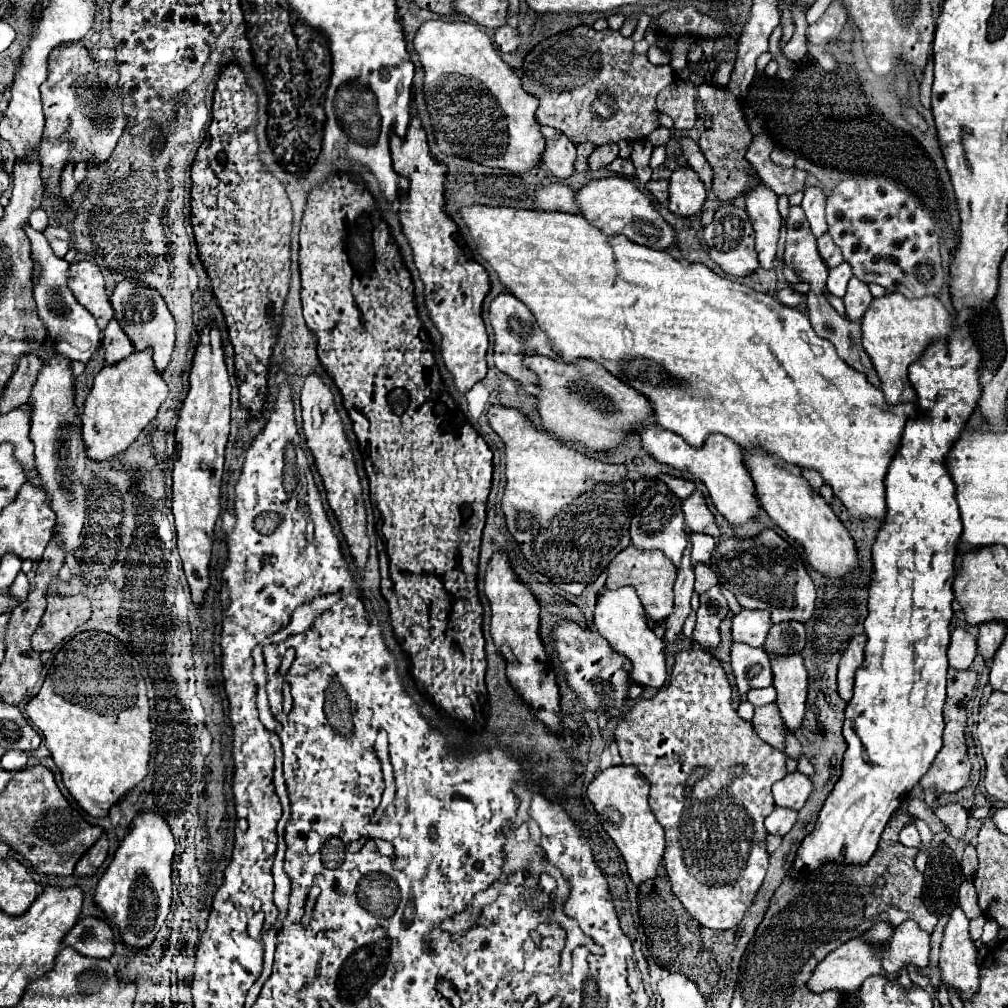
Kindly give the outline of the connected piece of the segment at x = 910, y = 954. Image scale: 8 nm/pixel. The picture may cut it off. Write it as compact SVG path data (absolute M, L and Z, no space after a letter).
M906 920L900 926L896 926L892 942L890 942L890 950L878 950L878 948L872 948L868 942L864 942L864 938L854 938L842 944L840 948L836 948L834 952L830 952L814 968L814 974L808 980L808 990L812 992L838 990L838 992L850 994L856 988L860 988L864 978L872 974L890 974L890 978L896 978L900 970L908 964L916 964L918 968L924 968L928 964L928 952L930 952L930 934L920 930L914 920Z

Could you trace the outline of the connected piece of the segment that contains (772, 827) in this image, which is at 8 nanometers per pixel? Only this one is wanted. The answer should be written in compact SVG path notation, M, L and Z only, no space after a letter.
M778 806L778 808L766 818L766 830L768 830L768 834L784 836L786 832L790 832L790 828L792 828L794 822L796 822L796 818L798 818L798 812L796 812L796 810Z

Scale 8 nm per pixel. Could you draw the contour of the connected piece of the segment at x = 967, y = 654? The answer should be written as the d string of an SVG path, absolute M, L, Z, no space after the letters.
M956 628L948 646L948 664L954 670L968 670L976 658L976 638L964 628Z

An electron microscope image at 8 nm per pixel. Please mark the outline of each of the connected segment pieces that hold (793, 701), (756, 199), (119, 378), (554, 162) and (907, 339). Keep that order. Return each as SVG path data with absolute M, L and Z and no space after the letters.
M800 654L794 656L772 656L774 688L778 692L776 704L782 714L784 724L796 732L800 730L806 714L806 696L808 696L808 674Z
M758 180L750 190L746 190L744 200L752 228L756 232L756 252L760 266L768 270L774 266L776 242L780 234L780 214L776 208L778 196Z
M152 350L132 352L128 358L104 366L94 378L82 412L82 438L88 458L108 460L126 450L150 424L166 398L168 386L152 362Z
M540 126L542 136L546 138L546 150L538 162L538 168L550 170L558 178L568 178L574 172L576 146L560 130L550 126Z
M886 294L872 300L862 318L862 346L882 380L880 388L888 404L916 402L916 390L908 380L908 366L914 364L934 340L948 340L952 328L952 316L936 296L910 300L902 294Z

